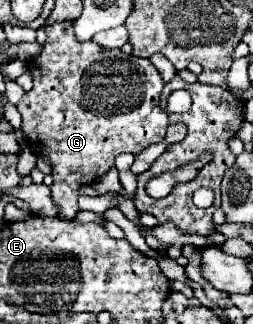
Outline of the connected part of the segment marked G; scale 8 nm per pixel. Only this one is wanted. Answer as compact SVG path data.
M73 22L49 24L45 28L47 40L37 56L27 62L27 70L33 76L33 88L17 104L23 116L23 134L31 150L37 156L45 156L53 164L53 186L51 198L57 208L59 220L73 220L79 214L79 188L89 186L105 176L113 166L115 158L123 152L139 154L147 146L163 142L169 126L167 112L159 108L159 96L165 86L157 68L137 56L117 54L117 50L101 48L95 42L79 42L73 34Z

